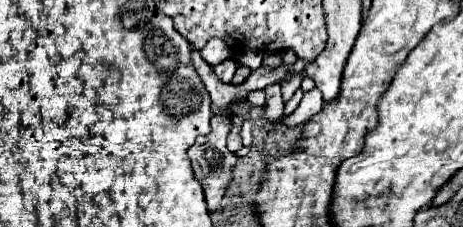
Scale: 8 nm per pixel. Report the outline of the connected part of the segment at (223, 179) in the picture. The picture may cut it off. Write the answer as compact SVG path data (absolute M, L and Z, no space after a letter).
M214 115L212 117L212 131L206 137L198 137L194 141L194 145L188 149L188 157L192 161L194 175L204 187L204 195L206 195L206 203L208 203L210 211L218 209L218 205L222 201L222 195L226 193L226 187L228 187L228 183L232 179L234 165L238 161L238 155L228 151L228 147L226 147L226 137L228 137L230 125L232 125L230 115Z

